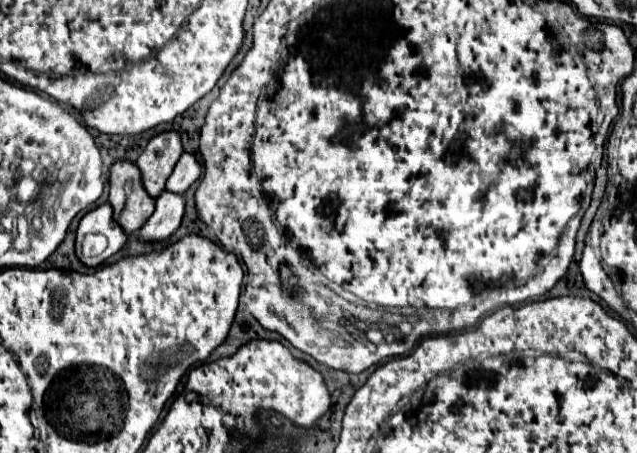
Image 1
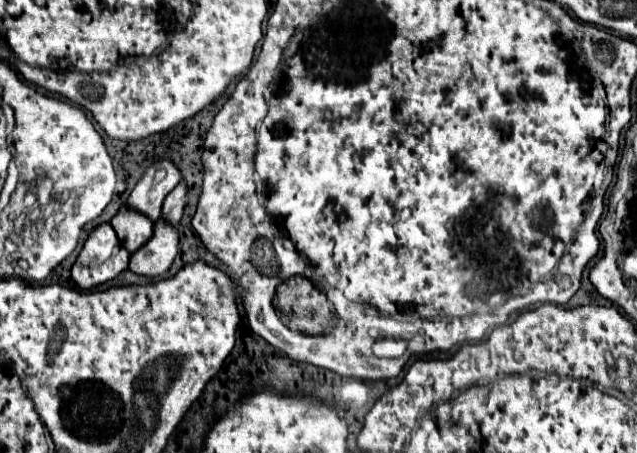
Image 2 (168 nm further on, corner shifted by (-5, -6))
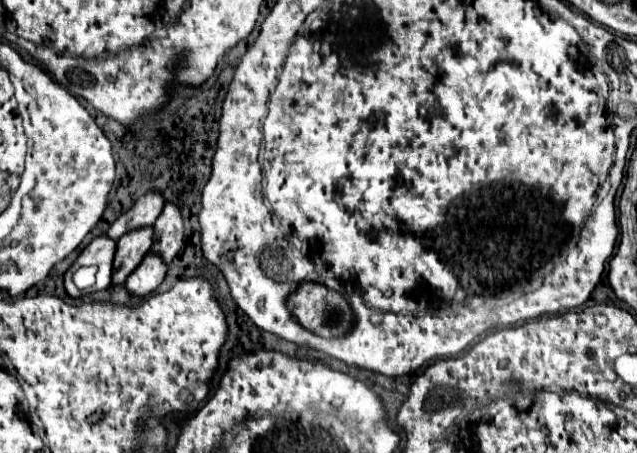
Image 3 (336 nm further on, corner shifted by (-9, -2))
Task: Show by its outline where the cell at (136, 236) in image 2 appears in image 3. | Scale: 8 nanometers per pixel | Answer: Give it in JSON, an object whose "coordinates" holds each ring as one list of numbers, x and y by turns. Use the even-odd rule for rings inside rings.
{"coordinates":[[139,229,139,231,129,231,119,239,115,259,113,259,113,277,111,285,123,285,125,279,139,267,143,257,149,253,153,243,153,229]]}

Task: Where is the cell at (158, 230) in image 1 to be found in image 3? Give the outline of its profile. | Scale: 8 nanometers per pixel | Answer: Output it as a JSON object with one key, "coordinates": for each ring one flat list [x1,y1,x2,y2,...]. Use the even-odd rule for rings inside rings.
{"coordinates":[[149,253,143,259,143,263,125,281,125,287,127,287,129,295,145,297,147,293,155,291,161,285,163,277,165,277,165,271,167,271,167,265,159,259,159,255]]}

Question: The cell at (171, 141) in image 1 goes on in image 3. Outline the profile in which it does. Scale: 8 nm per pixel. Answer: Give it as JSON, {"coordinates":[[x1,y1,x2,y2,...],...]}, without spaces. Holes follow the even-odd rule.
{"coordinates":[[147,193,143,197,139,197,135,201,135,205,123,213,109,229,107,229,107,237,117,241,121,235,135,231,139,227,153,227,155,219,159,217,161,209,163,209,163,195,161,193]]}

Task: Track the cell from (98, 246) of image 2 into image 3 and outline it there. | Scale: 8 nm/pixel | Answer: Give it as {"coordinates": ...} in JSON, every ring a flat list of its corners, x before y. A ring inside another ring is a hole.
{"coordinates":[[101,235,97,239,93,239,83,251,81,255,75,259,75,263,67,269,65,273,65,291,69,297,83,297,87,295,87,289,85,291,79,291,71,277,73,273,83,267,83,265,95,265,97,267,97,283,93,285,93,291,101,291,105,287,109,287,111,283,111,269,113,269,113,255,115,255,115,241,113,239,107,239,107,235]]}

